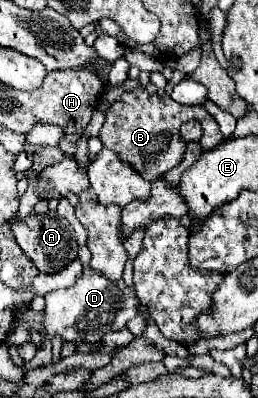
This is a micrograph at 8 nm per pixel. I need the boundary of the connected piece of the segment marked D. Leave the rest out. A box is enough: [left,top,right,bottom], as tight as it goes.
[45,267,137,343]

